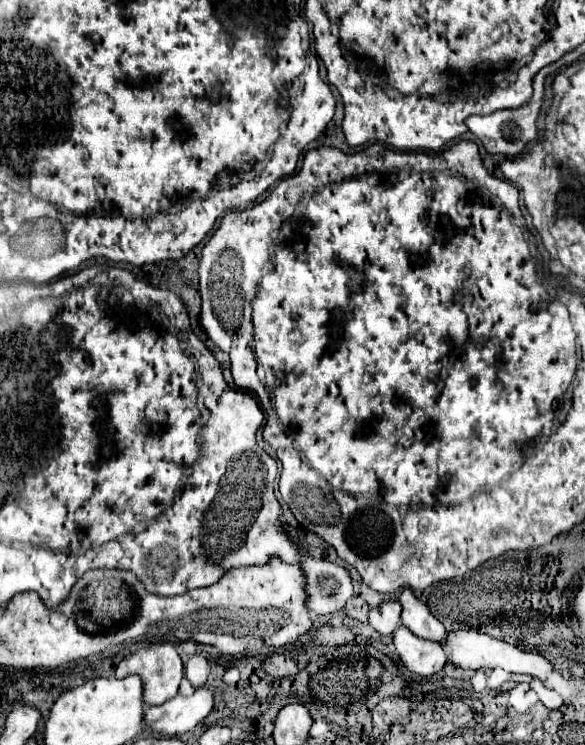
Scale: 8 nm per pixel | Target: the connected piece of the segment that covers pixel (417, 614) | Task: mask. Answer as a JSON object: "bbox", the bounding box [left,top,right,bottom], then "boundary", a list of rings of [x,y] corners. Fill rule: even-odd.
{"bbox":[399,589,447,643],"boundary":[[[403,589],[399,595],[399,603],[403,605],[403,625],[421,639],[429,639],[435,643],[445,641],[447,629],[441,621],[437,621],[424,603],[421,603],[409,589]]]}

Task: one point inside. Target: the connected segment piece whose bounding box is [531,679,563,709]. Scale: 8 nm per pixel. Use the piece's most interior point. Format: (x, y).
(549, 698)

